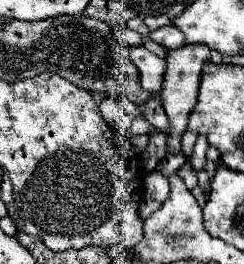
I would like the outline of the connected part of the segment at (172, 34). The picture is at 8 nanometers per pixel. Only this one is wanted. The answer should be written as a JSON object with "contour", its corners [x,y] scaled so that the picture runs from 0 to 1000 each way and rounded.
{"contour":[[[713,95],[656,102],[656,110],[623,117],[615,140],[623,140],[623,155],[639,155],[648,170],[664,170],[672,186],[730,186],[730,178],[746,178],[746,163],[754,163],[746,117],[730,117]]]}

